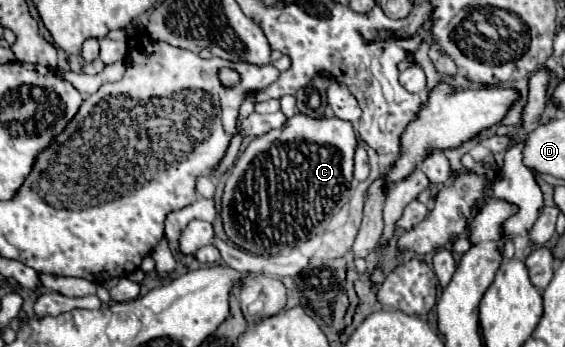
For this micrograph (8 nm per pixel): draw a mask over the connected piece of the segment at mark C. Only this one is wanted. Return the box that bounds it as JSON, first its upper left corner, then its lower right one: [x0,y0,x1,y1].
[220,114,356,256]

